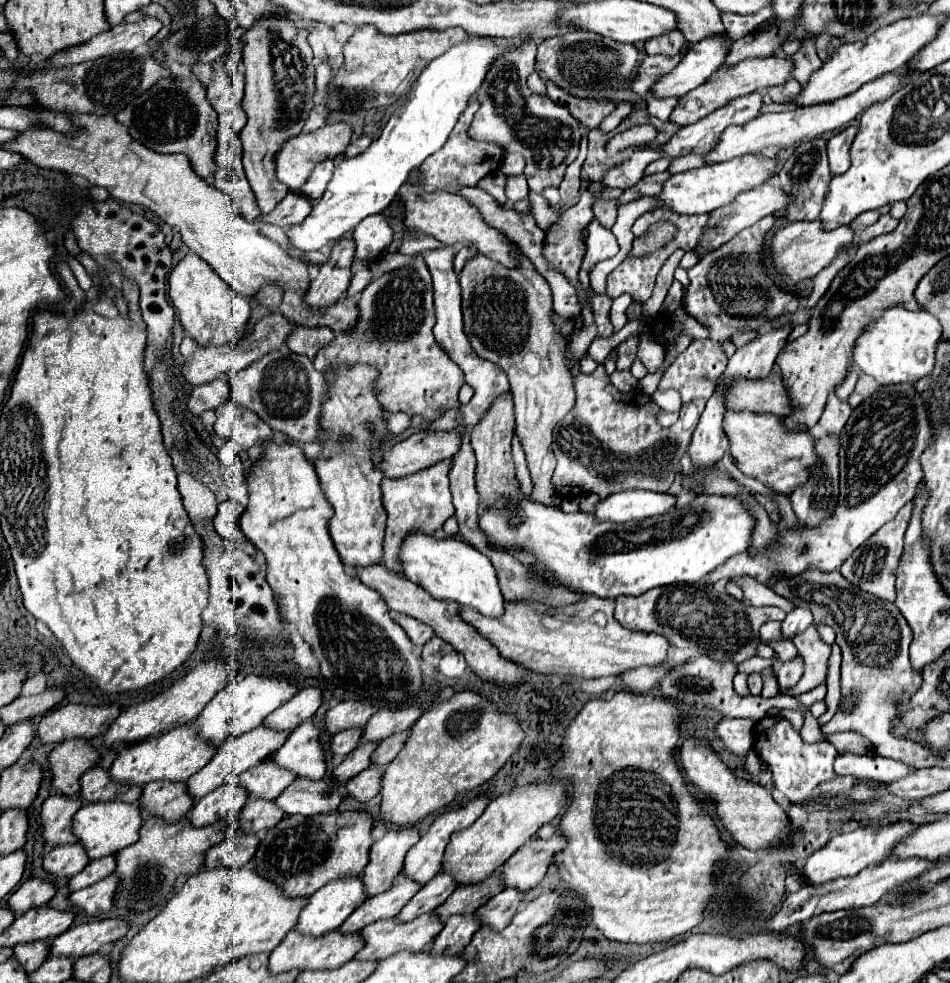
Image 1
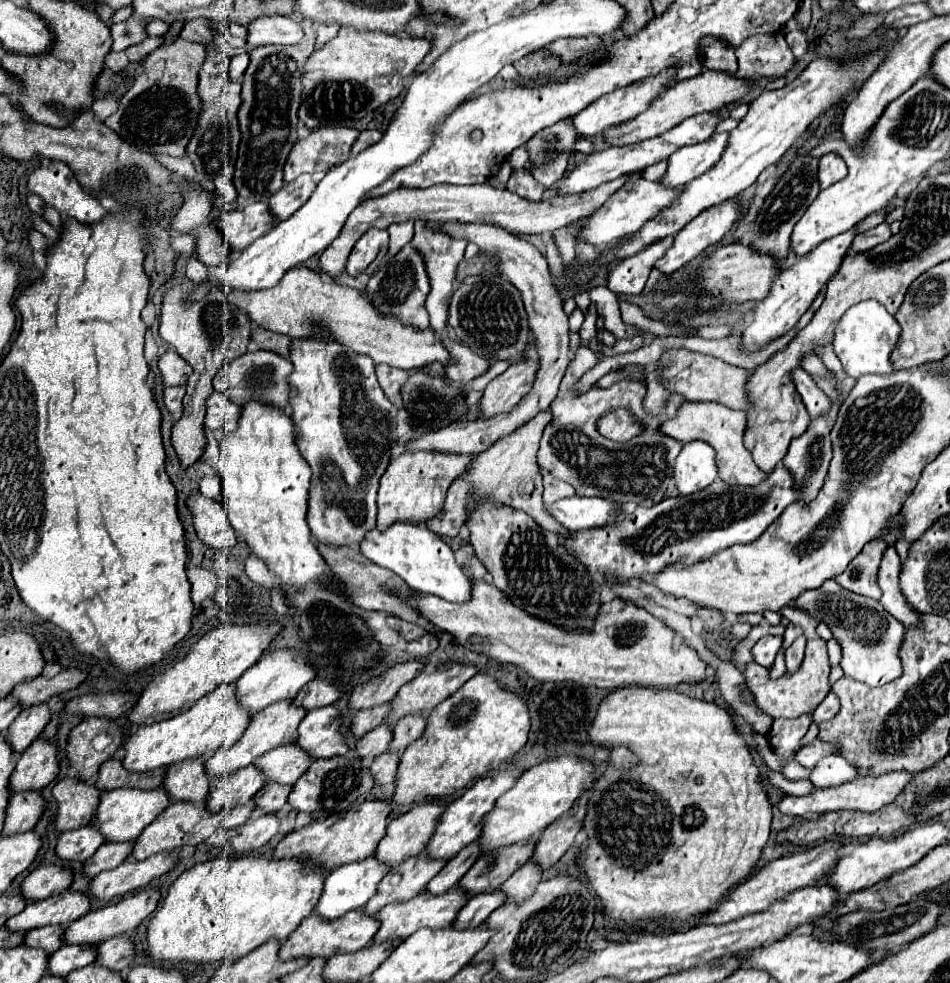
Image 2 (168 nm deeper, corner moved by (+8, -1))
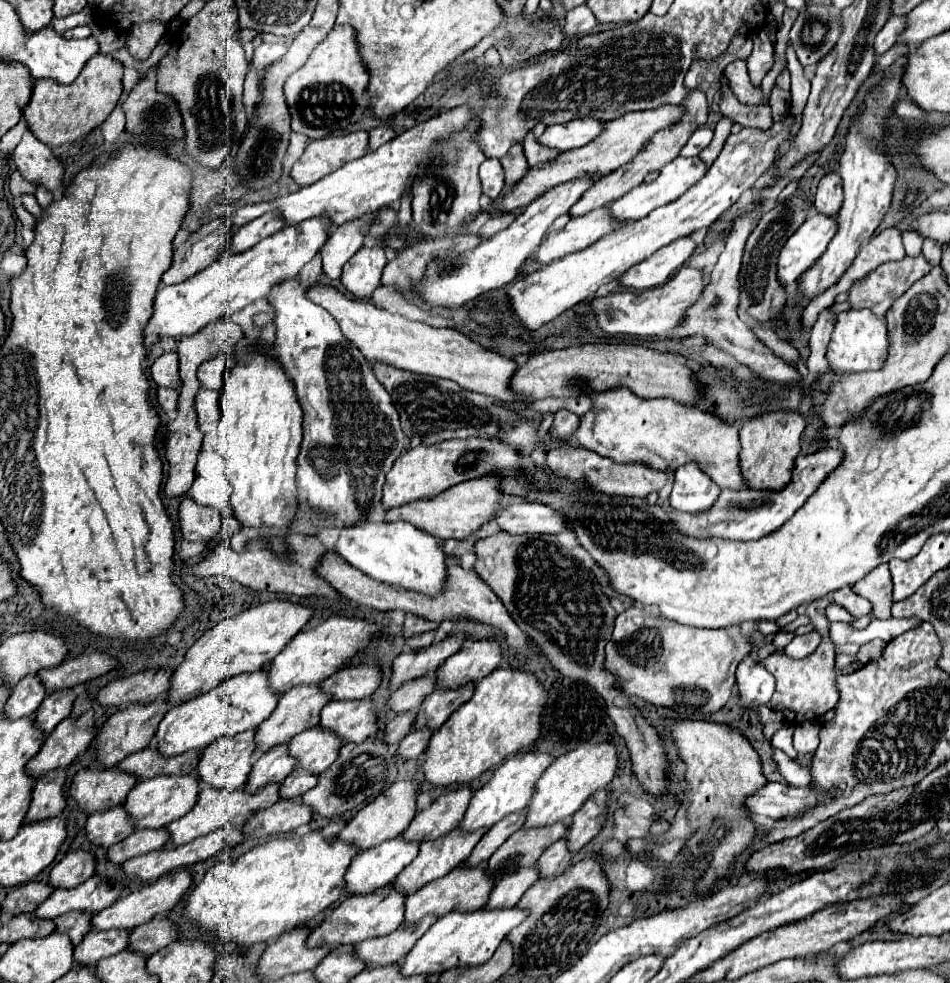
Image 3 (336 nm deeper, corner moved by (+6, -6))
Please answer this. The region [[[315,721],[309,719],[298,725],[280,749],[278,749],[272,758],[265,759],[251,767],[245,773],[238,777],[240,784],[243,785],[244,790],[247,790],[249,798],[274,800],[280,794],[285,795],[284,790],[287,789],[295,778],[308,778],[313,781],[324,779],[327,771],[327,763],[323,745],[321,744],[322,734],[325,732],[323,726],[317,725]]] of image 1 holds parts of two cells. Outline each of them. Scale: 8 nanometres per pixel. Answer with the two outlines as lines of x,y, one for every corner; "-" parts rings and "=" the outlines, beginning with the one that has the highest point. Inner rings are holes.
309,719
298,725
272,758
276,765
291,770
296,778
324,779
327,763
323,745
323,726
=
270,758
249,768
238,778
249,798
274,800
280,794
285,795
284,790
295,781
296,776
291,770
276,765
273,758

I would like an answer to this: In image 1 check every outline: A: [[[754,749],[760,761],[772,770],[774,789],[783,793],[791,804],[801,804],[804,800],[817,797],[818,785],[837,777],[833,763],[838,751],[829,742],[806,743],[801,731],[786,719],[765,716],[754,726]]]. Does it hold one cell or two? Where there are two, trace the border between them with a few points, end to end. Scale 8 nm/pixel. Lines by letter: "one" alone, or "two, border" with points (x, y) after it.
A: one

